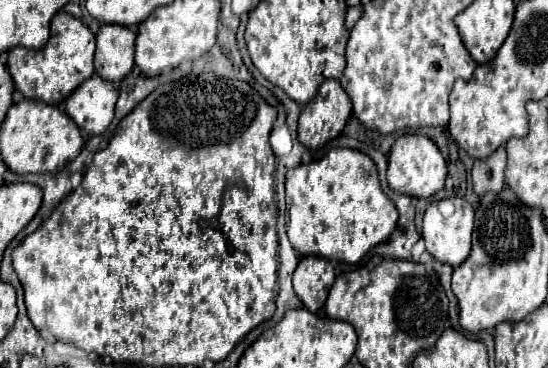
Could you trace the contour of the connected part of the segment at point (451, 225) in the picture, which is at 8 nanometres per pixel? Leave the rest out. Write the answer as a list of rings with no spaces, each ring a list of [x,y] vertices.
[[[447,198],[447,200],[439,200],[433,202],[425,216],[423,216],[423,240],[427,244],[427,252],[445,264],[451,266],[459,266],[461,262],[465,262],[465,258],[469,256],[471,250],[471,232],[473,232],[473,206],[463,200],[463,198]]]

